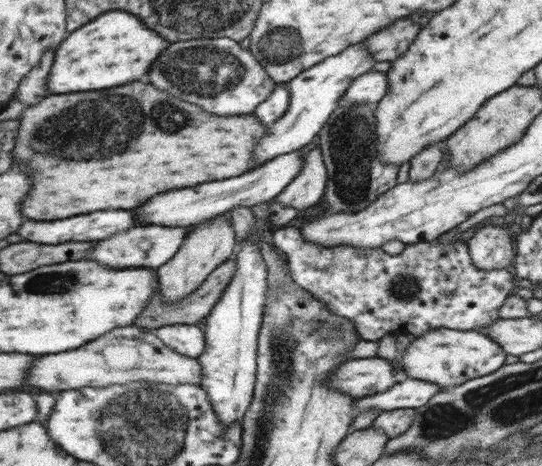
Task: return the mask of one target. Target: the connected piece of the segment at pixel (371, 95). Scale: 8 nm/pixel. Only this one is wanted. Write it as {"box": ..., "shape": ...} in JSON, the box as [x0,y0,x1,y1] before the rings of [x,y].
{"box":[340,71,388,105],"shape":[[[369,71],[360,78],[353,79],[340,102],[375,105],[387,90],[388,83],[385,74]]]}

